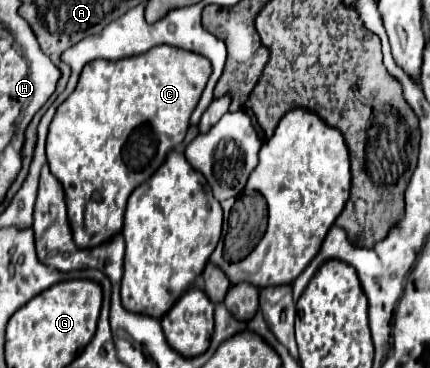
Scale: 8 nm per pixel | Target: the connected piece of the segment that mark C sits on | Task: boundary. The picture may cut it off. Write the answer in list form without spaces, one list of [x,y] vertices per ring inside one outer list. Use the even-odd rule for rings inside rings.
[[[155,46],[153,50],[147,50],[145,54],[137,54],[133,58],[121,58],[117,62],[109,62],[109,60],[93,60],[89,64],[85,64],[77,88],[75,92],[57,108],[53,122],[49,126],[49,136],[47,136],[47,162],[51,172],[57,176],[57,180],[65,186],[65,198],[67,198],[67,212],[69,212],[69,224],[73,230],[73,240],[79,248],[93,248],[99,246],[101,242],[109,240],[111,236],[119,234],[123,228],[123,214],[125,214],[125,204],[129,194],[143,184],[167,158],[167,154],[177,148],[183,138],[185,132],[189,128],[189,114],[193,114],[193,106],[197,106],[197,98],[201,98],[201,92],[205,88],[205,82],[209,80],[209,60],[201,58],[199,54],[189,54],[189,50],[177,50],[177,46]]]

